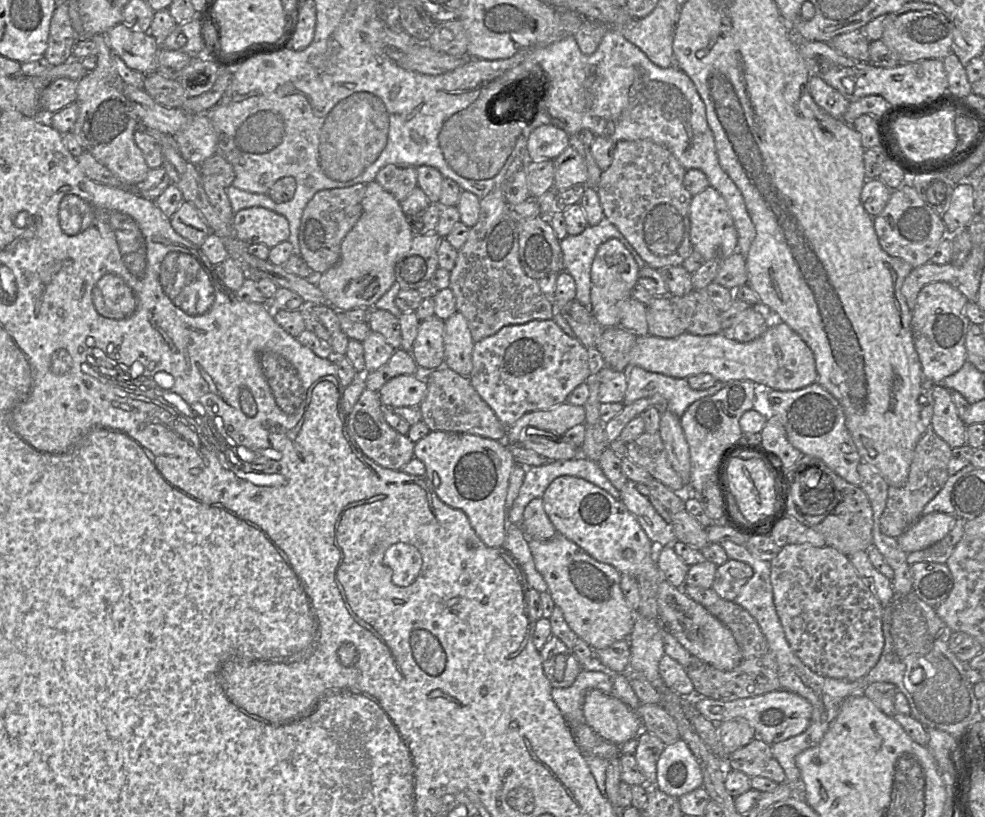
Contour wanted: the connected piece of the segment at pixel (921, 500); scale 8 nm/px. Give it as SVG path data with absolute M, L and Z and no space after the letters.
M928 428L919 439L910 465L906 483L901 487L888 488L885 509L880 517L881 532L897 538L914 524L922 514L926 504L940 491L949 477L947 470L952 448L931 428Z

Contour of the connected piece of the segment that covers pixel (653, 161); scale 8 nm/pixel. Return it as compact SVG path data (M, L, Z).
M649 140L618 141L615 144L613 160L610 166L602 171L596 187L604 216L651 268L682 265L692 251L689 235L689 206L692 195L683 183L685 172L685 168L675 156L657 143Z

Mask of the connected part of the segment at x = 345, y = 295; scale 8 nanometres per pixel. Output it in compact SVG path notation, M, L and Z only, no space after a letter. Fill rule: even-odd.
M375 180L366 184L362 206L360 219L342 241L338 263L316 276L317 287L337 311L374 309L375 303L395 282L395 267L411 248L414 238L400 201Z

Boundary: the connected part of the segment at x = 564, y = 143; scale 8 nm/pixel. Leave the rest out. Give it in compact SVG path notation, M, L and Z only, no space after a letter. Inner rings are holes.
M541 125L527 140L525 154L530 161L554 160L569 146L569 136L560 128Z

